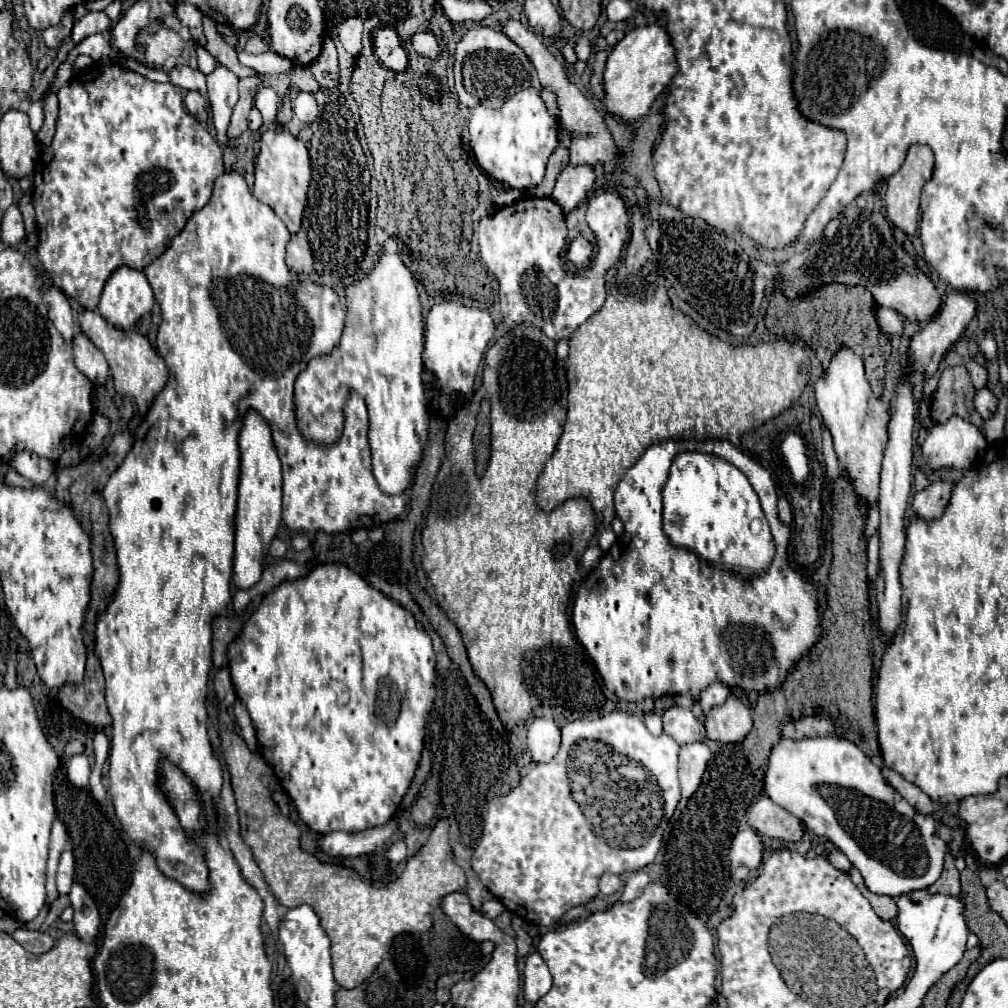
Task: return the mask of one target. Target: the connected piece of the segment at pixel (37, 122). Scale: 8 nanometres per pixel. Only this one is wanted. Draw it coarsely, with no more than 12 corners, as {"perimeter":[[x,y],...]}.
{"perimeter":[[43,99],[33,101],[27,115],[31,129],[43,125]]}

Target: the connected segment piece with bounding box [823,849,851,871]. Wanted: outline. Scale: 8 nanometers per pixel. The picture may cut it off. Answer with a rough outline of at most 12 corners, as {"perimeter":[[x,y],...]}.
{"perimeter":[[827,849],[823,855],[831,865],[849,871],[849,859],[837,849]]}

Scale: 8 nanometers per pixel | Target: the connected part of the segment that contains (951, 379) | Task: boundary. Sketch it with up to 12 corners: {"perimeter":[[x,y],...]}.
{"perimeter":[[961,365],[941,373],[931,401],[931,417],[945,423],[951,415],[983,427],[971,407],[975,387]]}

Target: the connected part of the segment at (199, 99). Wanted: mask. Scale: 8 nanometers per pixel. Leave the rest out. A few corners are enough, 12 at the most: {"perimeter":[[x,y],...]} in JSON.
{"perimeter":[[187,93],[185,107],[191,115],[205,111],[201,93]]}

